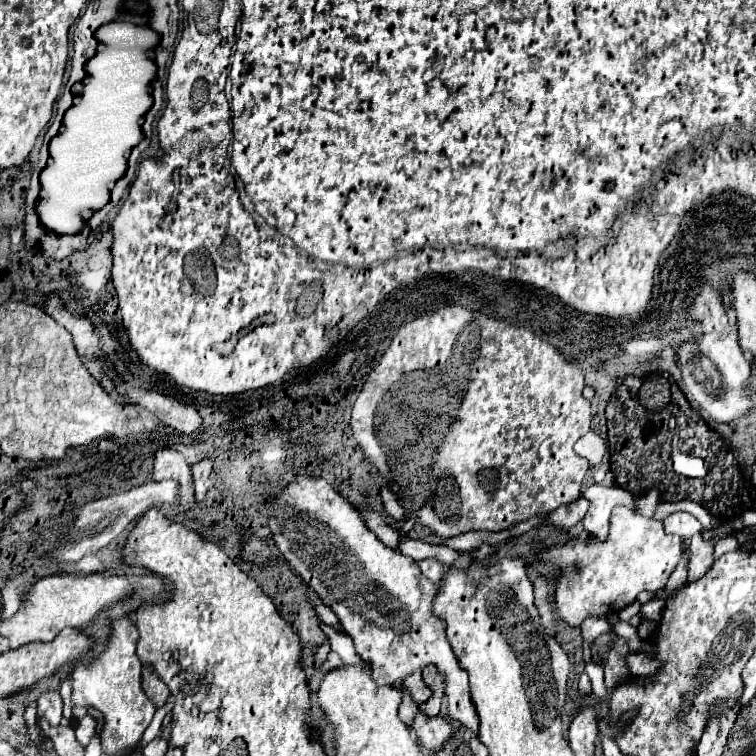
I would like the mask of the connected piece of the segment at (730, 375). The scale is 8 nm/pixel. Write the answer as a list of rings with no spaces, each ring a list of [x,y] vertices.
[[[702,284],[700,292],[690,300],[686,316],[698,324],[698,332],[678,346],[676,362],[682,372],[684,386],[716,422],[732,422],[748,416],[752,406],[748,390],[752,366],[738,344],[738,328],[734,318],[728,314],[722,296],[712,286]]]

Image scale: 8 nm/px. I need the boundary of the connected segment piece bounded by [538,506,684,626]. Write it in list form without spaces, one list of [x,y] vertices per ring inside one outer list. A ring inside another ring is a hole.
[[[616,506],[606,542],[580,538],[562,546],[552,546],[538,558],[542,564],[564,570],[556,590],[558,616],[570,626],[580,626],[588,616],[608,616],[622,610],[632,604],[642,590],[654,592],[664,588],[682,558],[682,550],[682,540],[666,534],[658,520],[634,514],[628,506]],[[574,562],[580,564],[580,570],[576,570]]]

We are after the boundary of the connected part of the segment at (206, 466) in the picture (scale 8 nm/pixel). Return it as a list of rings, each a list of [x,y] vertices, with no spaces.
[[[204,458],[196,464],[192,464],[192,476],[194,476],[194,488],[196,488],[196,500],[204,502],[206,500],[206,490],[208,490],[208,476],[212,472],[212,460]]]

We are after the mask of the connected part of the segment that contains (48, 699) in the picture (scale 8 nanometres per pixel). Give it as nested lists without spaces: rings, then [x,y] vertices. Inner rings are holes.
[[[58,690],[42,692],[38,698],[38,716],[44,716],[52,726],[60,724],[62,720],[62,698]]]

